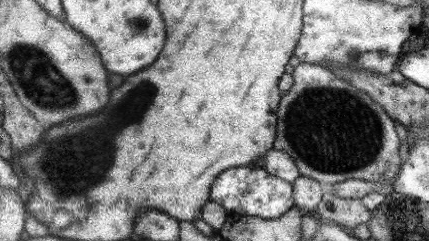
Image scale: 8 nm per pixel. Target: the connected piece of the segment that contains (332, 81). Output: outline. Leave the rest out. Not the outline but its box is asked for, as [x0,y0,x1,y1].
[275,63,401,184]

